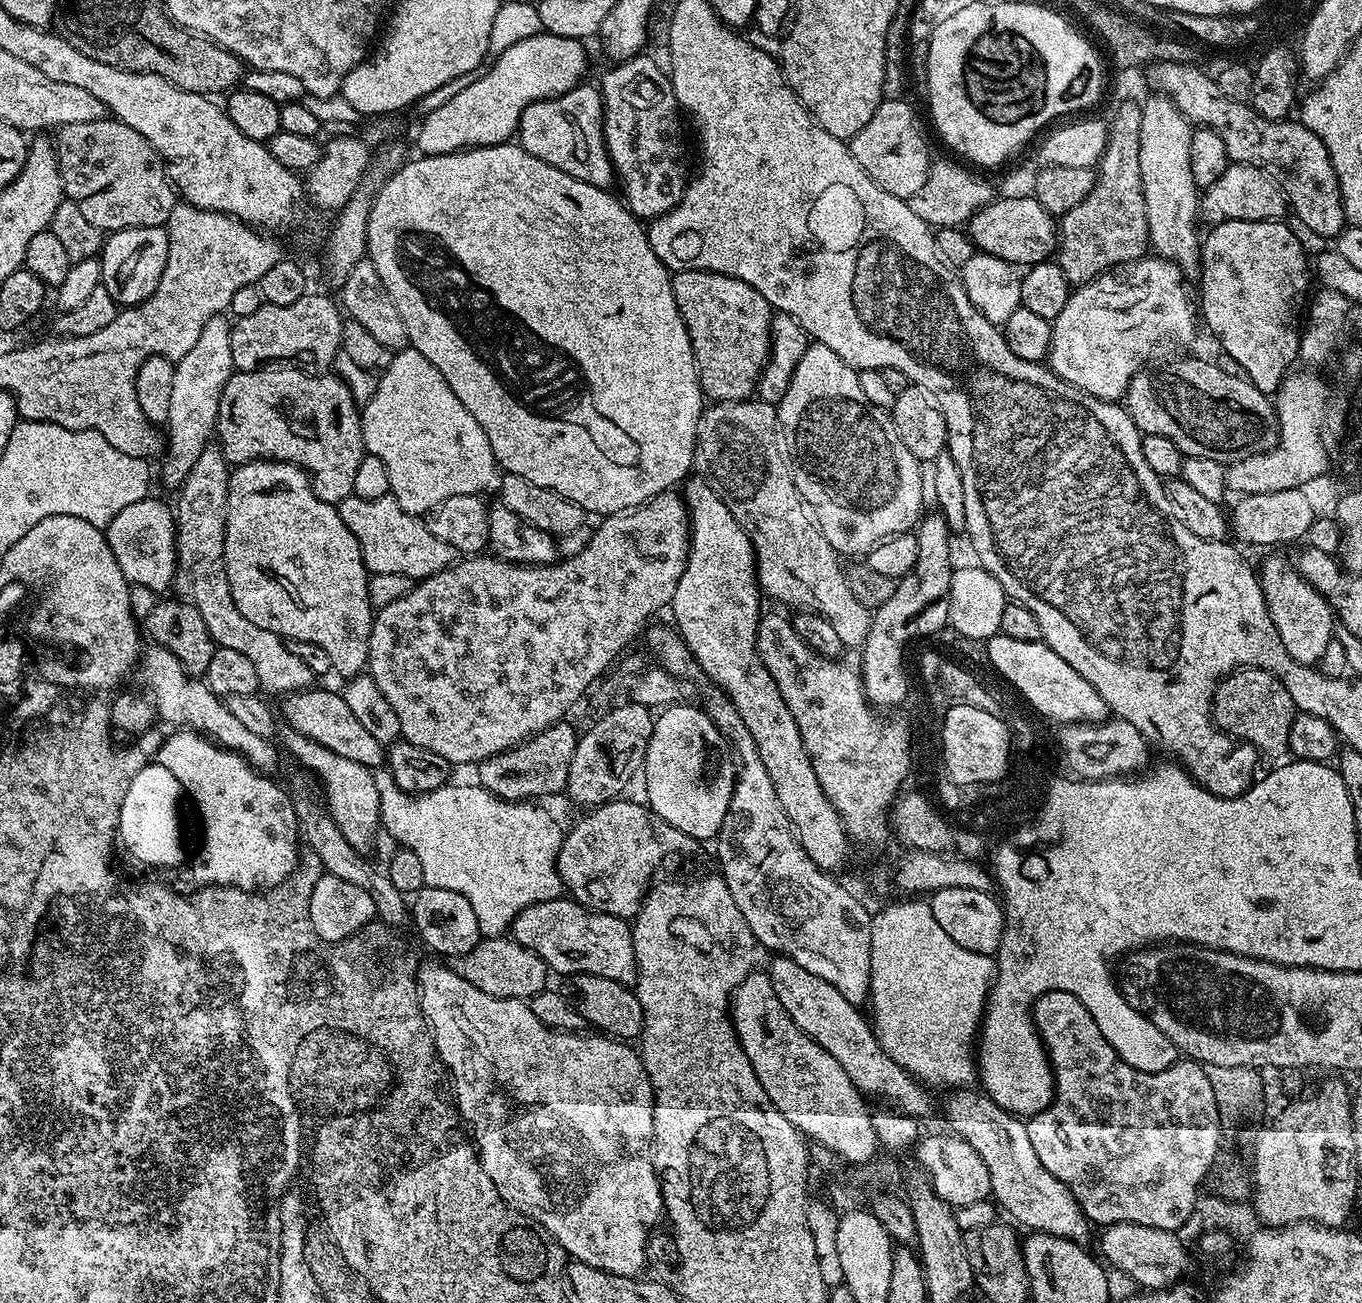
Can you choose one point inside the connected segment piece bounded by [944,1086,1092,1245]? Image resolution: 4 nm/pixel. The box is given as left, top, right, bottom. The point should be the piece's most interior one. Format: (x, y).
(1020, 1184)

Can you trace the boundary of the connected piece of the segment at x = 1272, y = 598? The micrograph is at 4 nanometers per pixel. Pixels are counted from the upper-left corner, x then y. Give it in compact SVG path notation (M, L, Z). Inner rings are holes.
M1280 556L1270 557L1261 568L1258 568L1258 579L1270 618L1282 638L1282 646L1286 646L1286 654L1290 654L1290 658L1298 664L1319 665L1320 659L1326 654L1326 648L1334 639L1334 611L1329 601L1304 579L1295 563L1292 565Z

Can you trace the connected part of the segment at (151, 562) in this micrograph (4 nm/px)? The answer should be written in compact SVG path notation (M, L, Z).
M145 498L118 510L108 524L108 545L127 578L129 585L146 586L150 591L164 594L176 579L176 522L174 512L160 500Z

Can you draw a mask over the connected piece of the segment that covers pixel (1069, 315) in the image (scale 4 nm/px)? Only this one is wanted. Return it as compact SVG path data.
M1145 258L1132 264L1119 264L1088 284L1079 285L1069 295L1066 306L1062 306L1062 314L1052 321L1052 337L1046 357L1052 371L1067 384L1081 388L1091 396L1100 400L1119 401L1127 393L1134 373L1139 372L1145 362L1151 361L1148 360L1151 356L1167 357L1172 354L1167 352L1174 351L1179 344L1191 342L1198 316L1194 311L1193 297L1192 300L1188 297L1183 282L1180 269L1172 261Z

